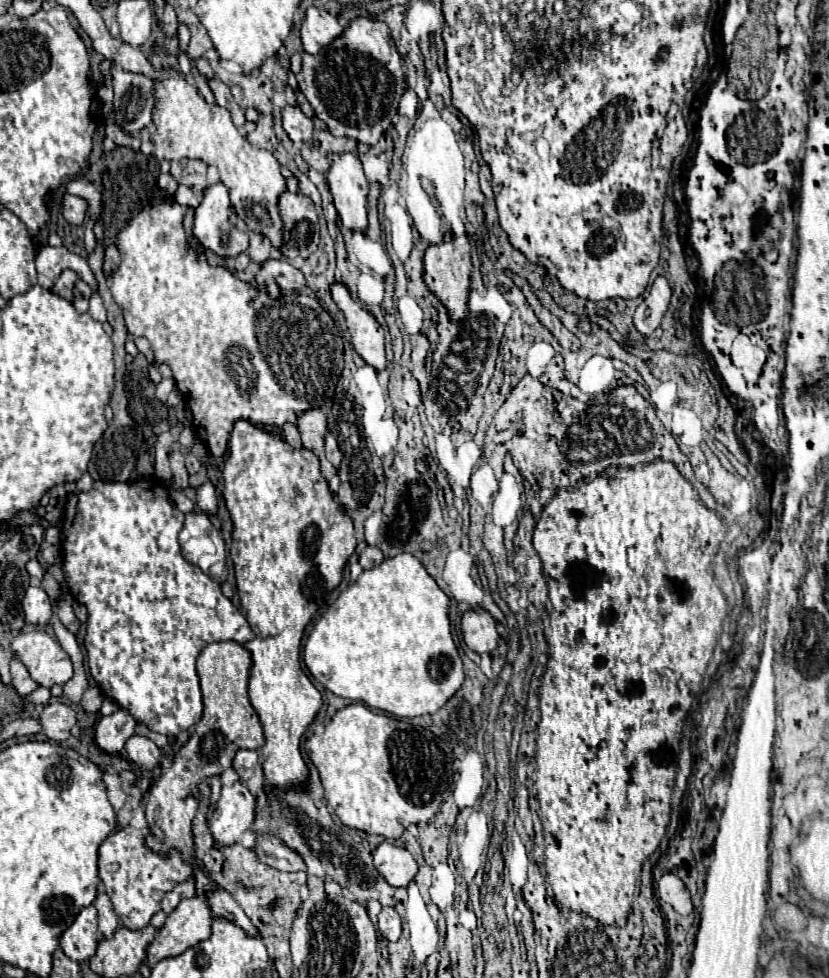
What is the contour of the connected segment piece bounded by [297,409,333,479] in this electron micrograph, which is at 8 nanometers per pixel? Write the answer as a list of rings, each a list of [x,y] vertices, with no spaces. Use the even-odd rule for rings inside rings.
[[[321,409],[307,411],[305,415],[301,415],[297,427],[299,427],[301,439],[303,439],[303,447],[313,451],[321,459],[321,471],[329,479],[333,473],[333,467],[325,459],[325,451],[323,451],[323,441],[327,435],[327,419],[325,419],[323,411]]]

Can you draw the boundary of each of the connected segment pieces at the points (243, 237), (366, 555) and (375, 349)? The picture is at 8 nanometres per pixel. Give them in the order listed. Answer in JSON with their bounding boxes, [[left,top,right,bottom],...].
[[193,183,249,259],[359,545,385,569],[331,285,385,371]]

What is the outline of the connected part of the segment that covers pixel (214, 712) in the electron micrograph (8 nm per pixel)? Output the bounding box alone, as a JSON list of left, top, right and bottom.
[145,641,265,867]

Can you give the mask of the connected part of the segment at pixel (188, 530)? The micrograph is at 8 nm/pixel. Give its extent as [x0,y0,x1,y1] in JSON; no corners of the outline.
[179,513,213,543]

